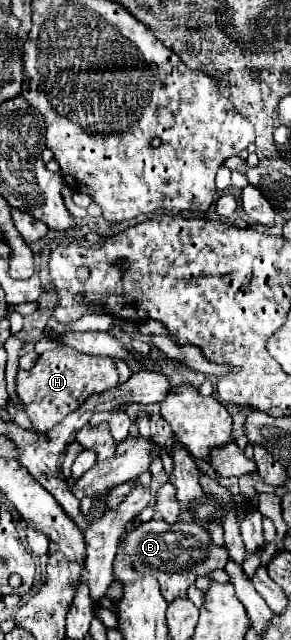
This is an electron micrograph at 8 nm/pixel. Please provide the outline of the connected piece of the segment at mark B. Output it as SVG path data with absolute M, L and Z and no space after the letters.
M151 519L141 523L137 529L131 529L127 535L119 539L119 551L113 565L115 581L133 583L143 575L153 575L161 583L161 593L165 601L171 603L175 599L185 599L187 589L195 583L199 575L209 575L215 569L223 569L229 561L225 547L213 545L207 529L193 521L177 521L165 523L163 519Z

